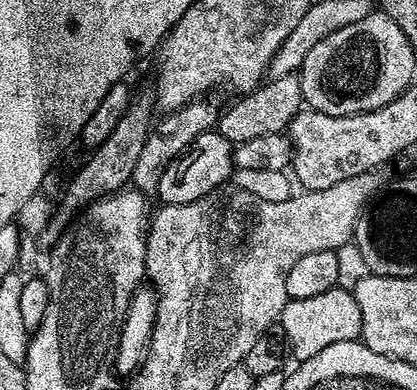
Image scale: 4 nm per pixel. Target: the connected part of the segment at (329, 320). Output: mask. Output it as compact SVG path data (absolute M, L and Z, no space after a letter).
M334 288L320 296L307 296L307 300L291 298L279 319L279 330L285 335L288 353L292 357L294 354L298 363L311 360L311 356L323 352L323 348L331 348L331 344L358 341L362 328L363 316L359 316L359 304L352 289Z

